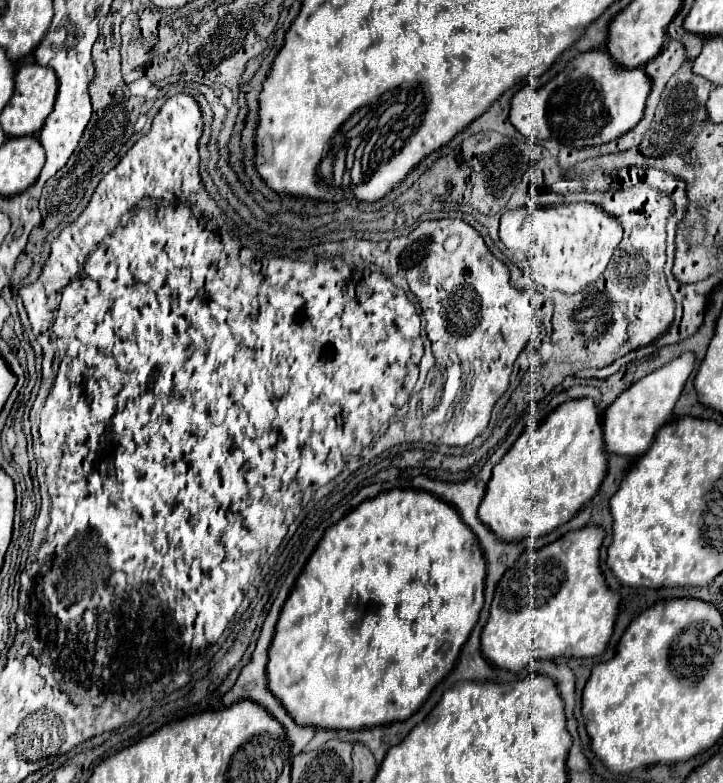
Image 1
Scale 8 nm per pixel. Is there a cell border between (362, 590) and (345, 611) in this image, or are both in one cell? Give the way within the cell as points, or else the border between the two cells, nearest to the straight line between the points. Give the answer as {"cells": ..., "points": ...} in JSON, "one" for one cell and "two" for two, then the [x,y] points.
{"cells":"one","points":[[362,601]]}

